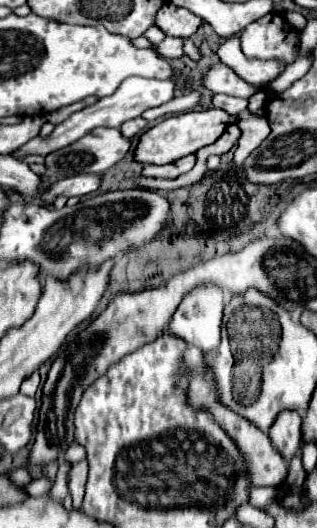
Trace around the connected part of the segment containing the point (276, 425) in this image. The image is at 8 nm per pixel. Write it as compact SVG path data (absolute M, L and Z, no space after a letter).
M280 411L276 421L270 427L270 439L272 445L278 449L278 453L290 461L298 449L300 449L300 413L298 411Z

